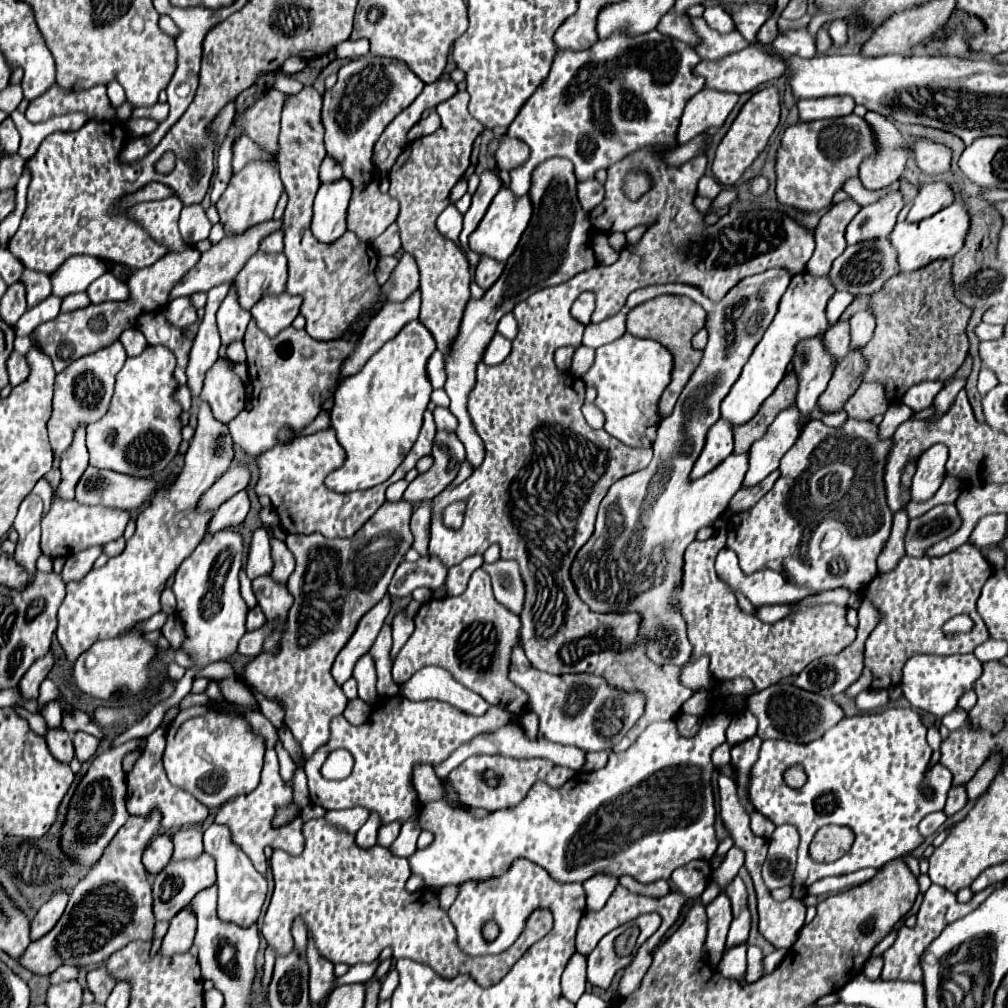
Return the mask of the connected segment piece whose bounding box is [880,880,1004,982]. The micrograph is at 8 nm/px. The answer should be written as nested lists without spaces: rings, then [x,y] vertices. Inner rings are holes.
[[[1002,880],[1002,882],[996,882],[996,884],[988,886],[988,888],[984,888],[982,892],[976,892],[976,894],[972,896],[972,900],[966,902],[966,904],[960,904],[952,892],[946,892],[946,888],[932,884],[932,886],[928,888],[928,892],[924,894],[922,906],[920,906],[920,910],[918,910],[918,922],[916,922],[916,926],[914,926],[914,928],[902,926],[902,928],[898,930],[896,942],[882,954],[882,958],[884,958],[884,968],[882,968],[882,976],[880,976],[880,978],[882,978],[882,980],[912,980],[912,982],[920,982],[920,980],[922,980],[920,956],[922,956],[922,952],[926,950],[926,946],[930,946],[930,942],[932,942],[948,924],[952,924],[954,920],[958,920],[958,918],[966,916],[968,912],[976,910],[976,908],[978,908],[998,886],[1002,886],[1002,884],[1004,884],[1004,880]]]

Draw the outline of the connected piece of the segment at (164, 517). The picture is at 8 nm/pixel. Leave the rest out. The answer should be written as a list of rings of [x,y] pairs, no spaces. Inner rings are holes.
[[[200,404],[198,426],[186,452],[186,464],[172,488],[160,490],[158,496],[140,512],[136,532],[120,556],[110,558],[100,570],[88,572],[80,582],[66,584],[66,598],[58,610],[56,638],[66,650],[70,662],[74,662],[94,642],[114,638],[132,624],[148,620],[160,612],[160,592],[164,590],[164,582],[202,542],[206,524],[212,516],[210,512],[196,514],[194,508],[216,478],[228,470],[232,458],[234,450],[228,426],[214,420],[208,404]]]

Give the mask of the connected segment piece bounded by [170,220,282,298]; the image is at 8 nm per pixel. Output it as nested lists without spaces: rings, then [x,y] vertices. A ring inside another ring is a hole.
[[[270,220],[270,222],[262,222],[258,226],[250,226],[246,228],[244,234],[230,234],[226,238],[222,238],[218,244],[214,244],[210,250],[202,252],[198,264],[174,286],[172,290],[172,298],[178,298],[178,296],[190,296],[194,292],[208,292],[210,288],[218,286],[218,284],[224,284],[224,282],[232,282],[234,276],[244,268],[246,260],[258,252],[258,246],[260,246],[260,240],[270,236],[270,232],[276,232],[282,228],[282,220]]]

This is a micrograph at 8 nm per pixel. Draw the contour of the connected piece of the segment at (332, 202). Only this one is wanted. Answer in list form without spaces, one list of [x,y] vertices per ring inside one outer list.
[[[340,178],[322,184],[314,200],[312,232],[320,242],[334,242],[346,232],[346,208],[350,204],[350,180]]]

